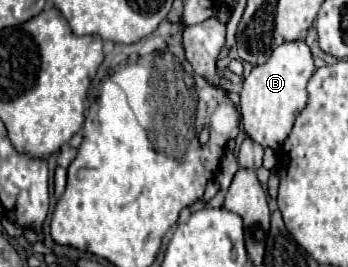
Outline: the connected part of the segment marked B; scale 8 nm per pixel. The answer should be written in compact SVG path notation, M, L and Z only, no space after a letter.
M304 40L280 44L264 64L254 66L244 78L244 88L240 92L240 114L246 136L252 136L252 140L264 148L278 150L292 130L292 120L306 106L306 84L314 70L312 52Z

